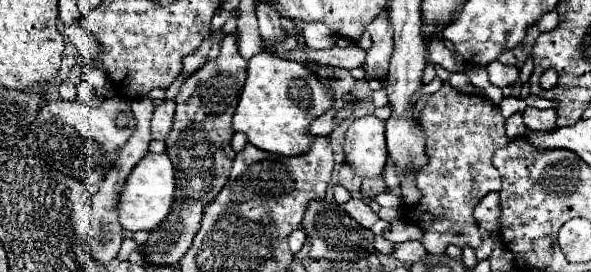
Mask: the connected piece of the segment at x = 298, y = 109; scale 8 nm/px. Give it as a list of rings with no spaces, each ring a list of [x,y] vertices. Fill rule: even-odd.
[[[260,53],[248,61],[248,77],[232,125],[236,131],[246,133],[254,147],[292,157],[308,151],[312,143],[312,137],[308,135],[310,123],[324,115],[330,105],[332,95],[324,91],[324,85],[308,71],[308,67],[296,61],[276,59],[272,53]]]

